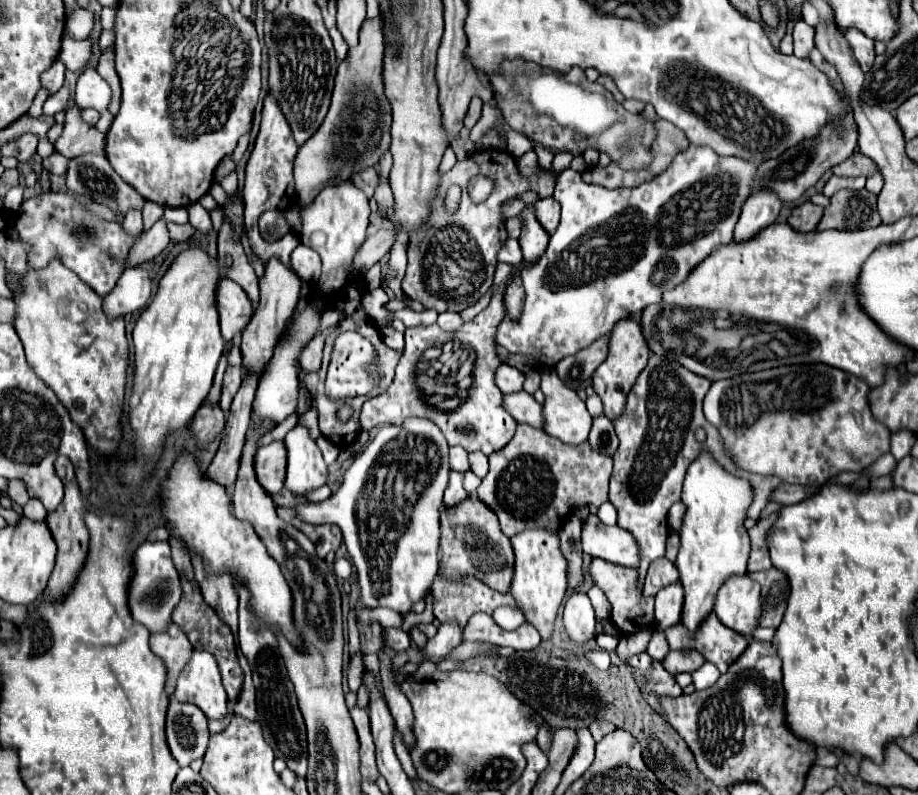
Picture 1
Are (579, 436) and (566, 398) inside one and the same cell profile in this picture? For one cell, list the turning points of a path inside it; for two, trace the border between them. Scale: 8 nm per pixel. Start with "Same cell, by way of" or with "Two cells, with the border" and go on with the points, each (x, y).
Same cell, by way of (577, 417)

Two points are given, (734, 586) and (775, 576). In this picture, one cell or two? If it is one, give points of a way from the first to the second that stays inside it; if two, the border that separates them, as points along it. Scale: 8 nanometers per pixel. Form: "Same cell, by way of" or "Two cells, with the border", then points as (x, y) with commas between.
Two cells, with the border (748, 573), (761, 586), (760, 600), (762, 613), (756, 628)

